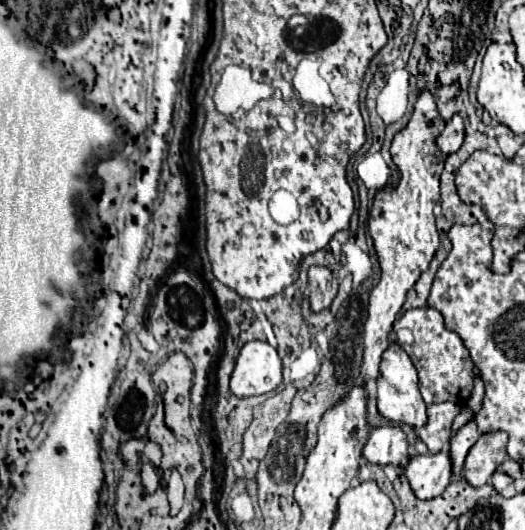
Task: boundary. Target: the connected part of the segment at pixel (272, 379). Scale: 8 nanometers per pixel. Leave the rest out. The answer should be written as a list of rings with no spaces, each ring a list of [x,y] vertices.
[[[247,342],[231,374],[231,392],[239,398],[261,396],[281,386],[281,358],[269,342]]]

